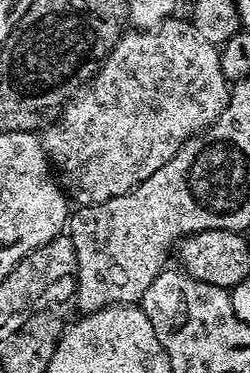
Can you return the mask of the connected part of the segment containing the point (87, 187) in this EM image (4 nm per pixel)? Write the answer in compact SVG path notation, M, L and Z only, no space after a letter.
M179 18L165 19L158 27L131 29L120 35L86 86L75 93L80 95L72 99L70 96L54 122L42 132L43 148L47 150L57 182L74 202L76 199L76 204L100 203L129 193L145 177L153 177L165 161L175 156L182 143L221 117L227 104L229 81L221 73L219 47L205 41L186 18Z

